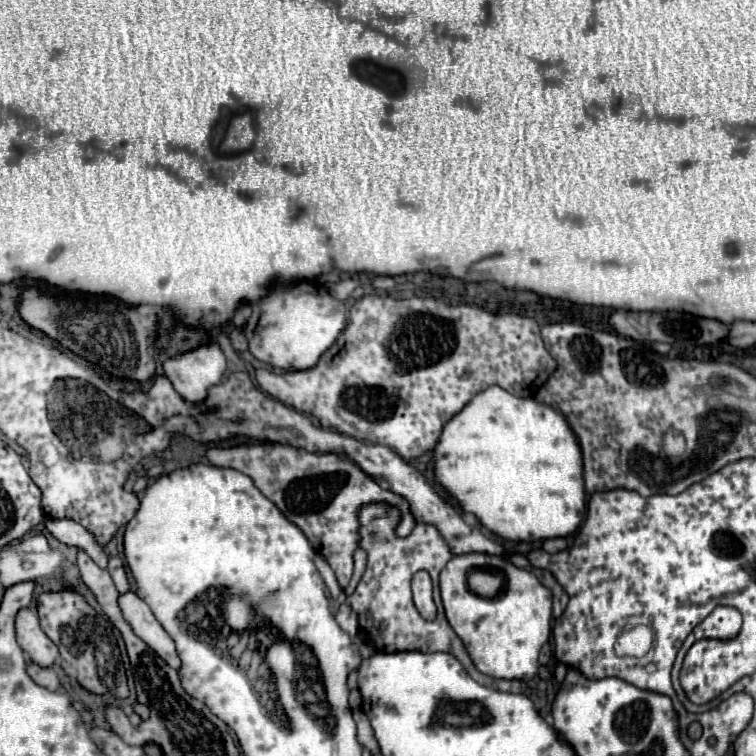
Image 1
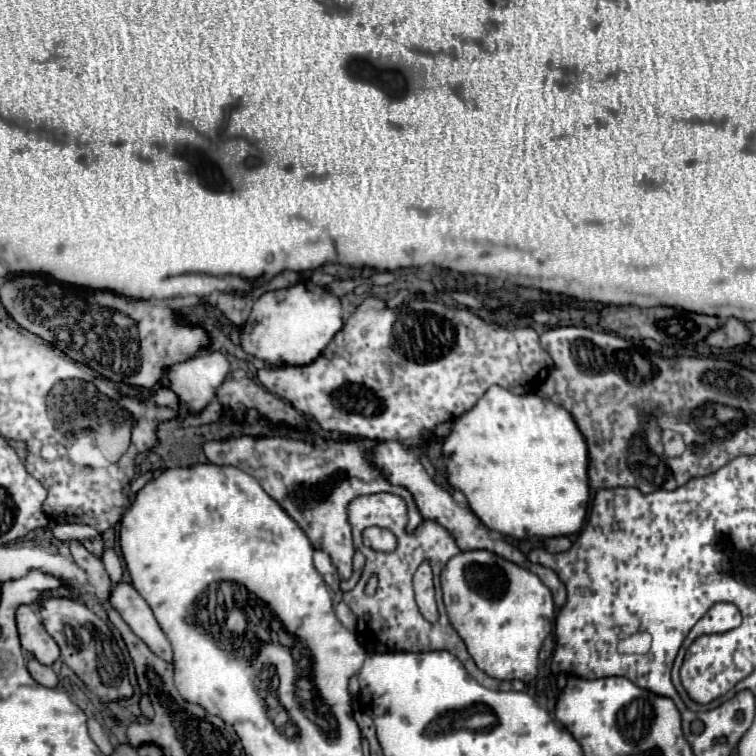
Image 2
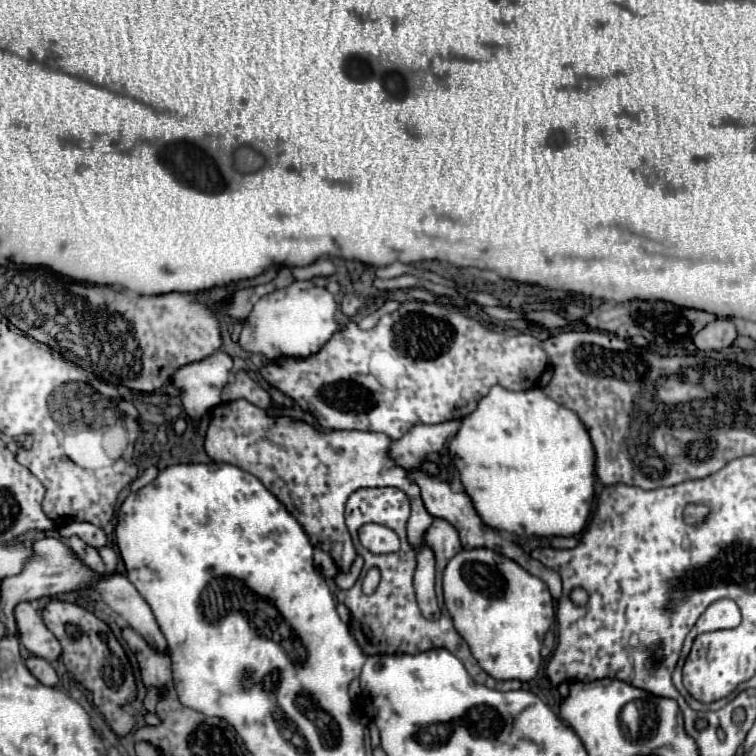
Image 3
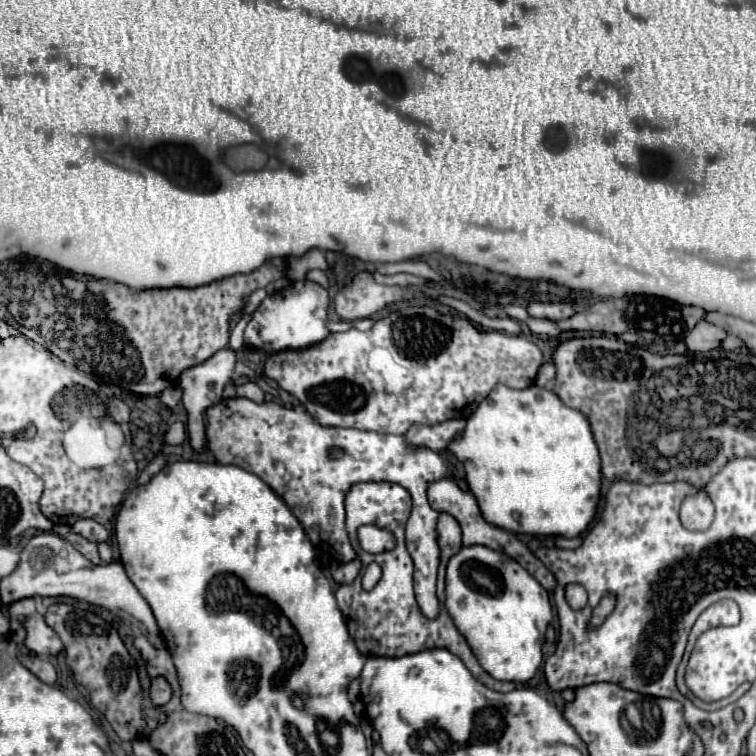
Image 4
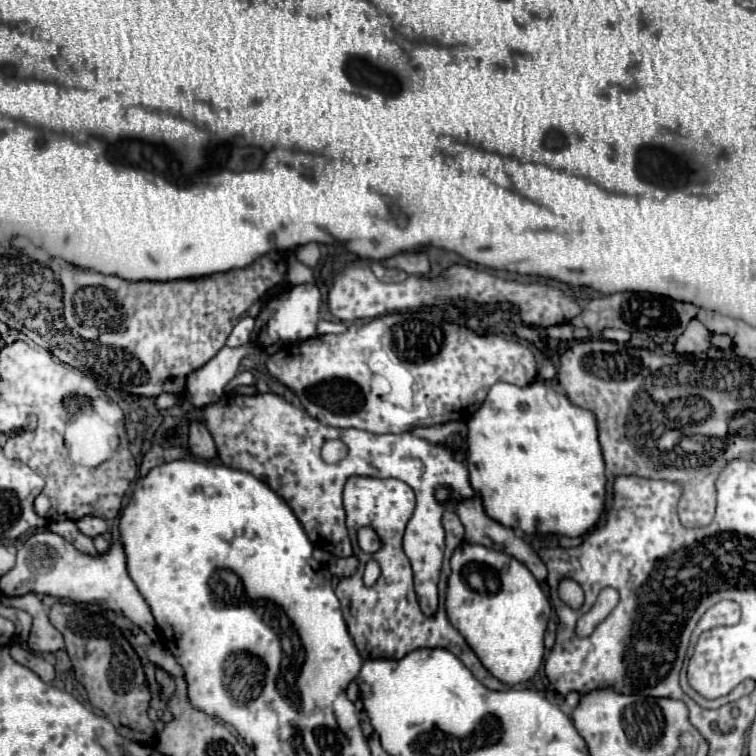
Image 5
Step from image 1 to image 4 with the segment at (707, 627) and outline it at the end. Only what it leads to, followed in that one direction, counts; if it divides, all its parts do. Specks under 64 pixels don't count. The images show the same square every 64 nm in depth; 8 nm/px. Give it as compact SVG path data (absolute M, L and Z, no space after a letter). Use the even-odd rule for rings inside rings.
M720 600L700 614L700 618L696 620L696 624L690 632L690 640L698 638L704 630L716 628L716 626L734 626L738 622L740 622L738 604L734 600Z

